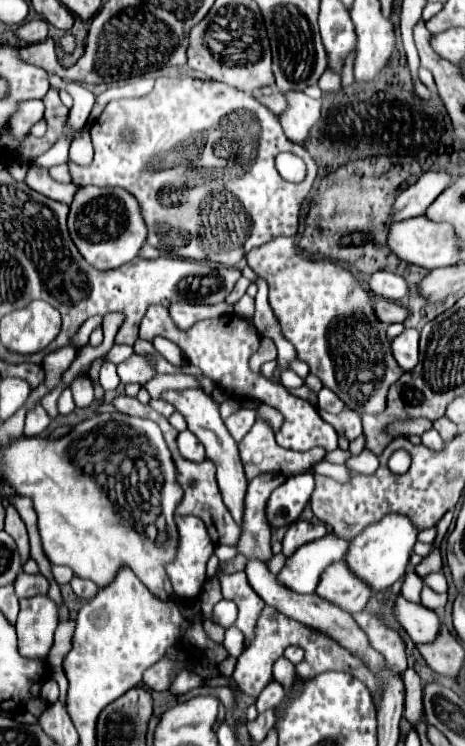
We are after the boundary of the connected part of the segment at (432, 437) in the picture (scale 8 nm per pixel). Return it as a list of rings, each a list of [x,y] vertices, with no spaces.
[[[429,429],[429,431],[425,431],[425,433],[421,435],[421,441],[423,441],[427,447],[435,449],[435,451],[443,449],[443,439],[441,439],[441,435],[439,435],[437,429]]]

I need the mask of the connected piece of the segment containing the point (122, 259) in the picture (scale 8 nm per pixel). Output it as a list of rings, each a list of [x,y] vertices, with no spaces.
[[[81,187],[71,203],[69,233],[79,253],[95,269],[117,269],[133,261],[147,239],[137,199],[119,187]]]

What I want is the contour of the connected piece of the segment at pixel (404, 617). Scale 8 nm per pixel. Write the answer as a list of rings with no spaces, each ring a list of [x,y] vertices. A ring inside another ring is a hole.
[[[399,597],[395,603],[395,615],[399,625],[417,645],[433,643],[441,631],[441,619],[435,611],[417,603],[409,603],[403,597]]]

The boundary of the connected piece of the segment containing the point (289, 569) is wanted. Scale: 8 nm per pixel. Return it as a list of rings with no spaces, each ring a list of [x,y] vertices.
[[[327,533],[321,539],[305,543],[287,559],[285,567],[277,575],[279,581],[293,591],[315,593],[315,587],[319,585],[323,571],[331,563],[337,563],[337,561],[345,563],[349,543],[351,541],[335,533]]]

